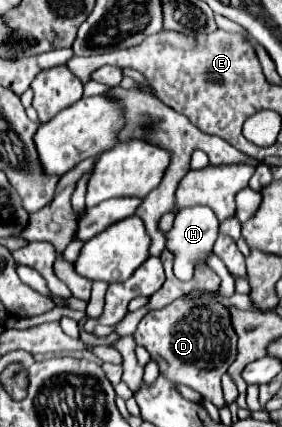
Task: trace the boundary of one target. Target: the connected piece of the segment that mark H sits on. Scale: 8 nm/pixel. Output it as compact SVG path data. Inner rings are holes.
M189 207L177 213L173 227L165 233L167 237L165 249L175 255L175 275L181 281L189 281L193 277L197 263L205 263L209 259L209 255L213 253L215 237L219 235L217 229L219 229L219 221L209 207Z

